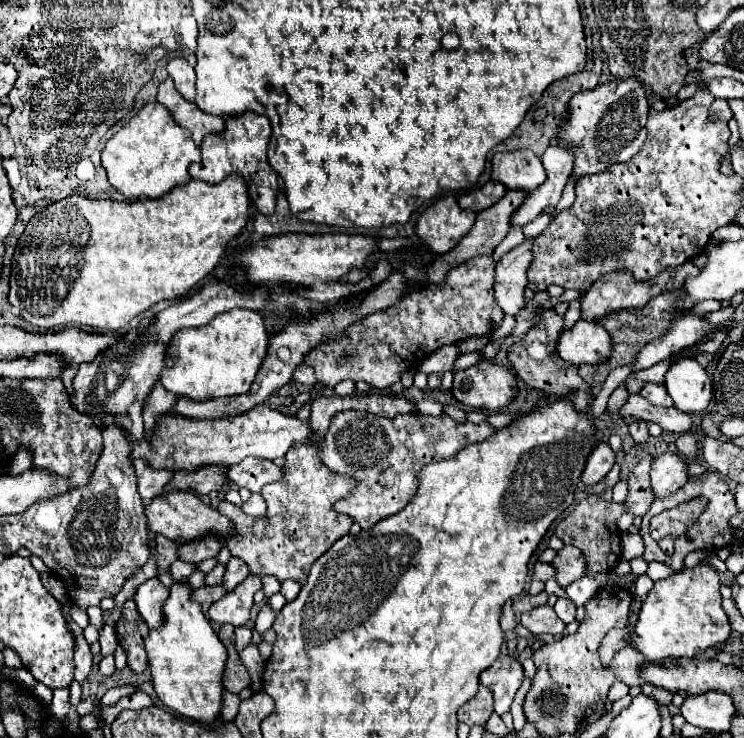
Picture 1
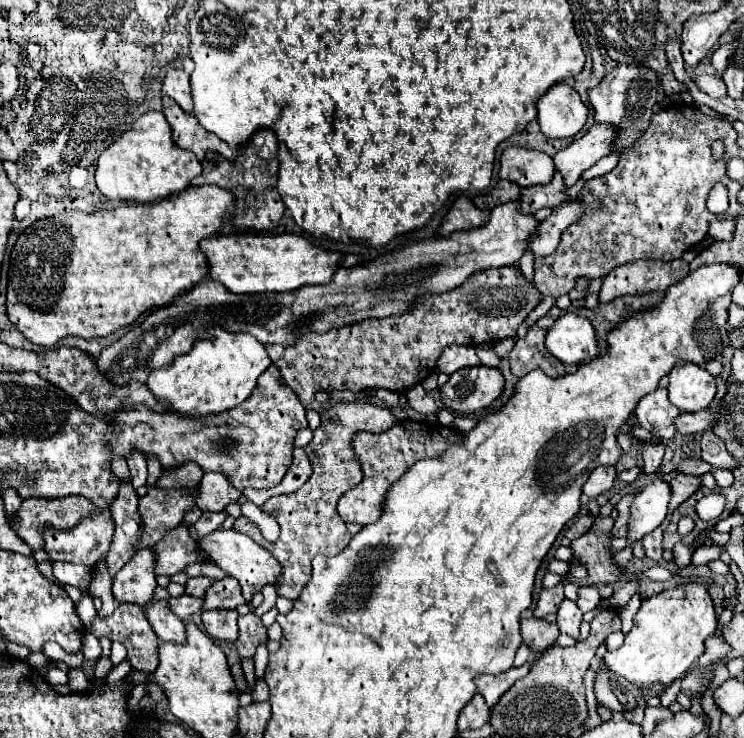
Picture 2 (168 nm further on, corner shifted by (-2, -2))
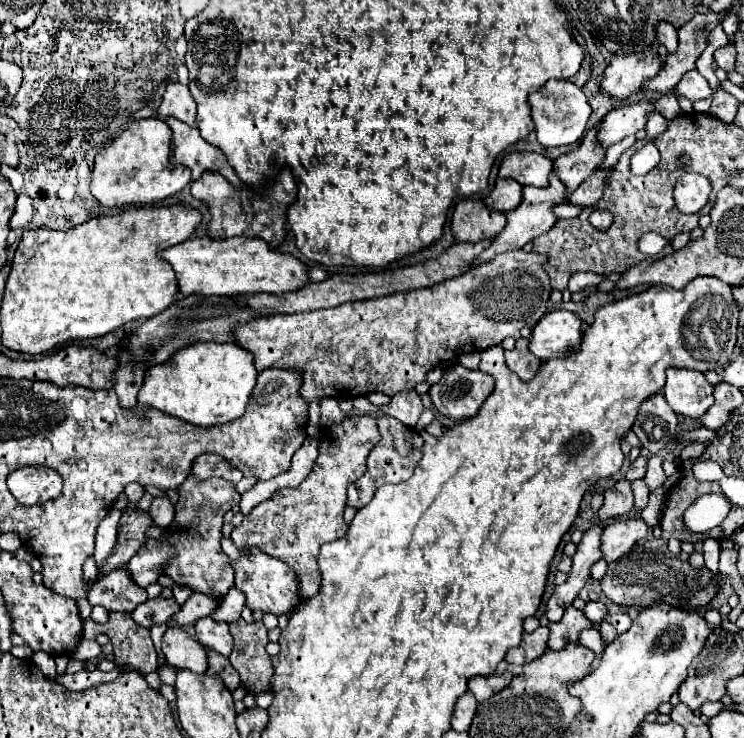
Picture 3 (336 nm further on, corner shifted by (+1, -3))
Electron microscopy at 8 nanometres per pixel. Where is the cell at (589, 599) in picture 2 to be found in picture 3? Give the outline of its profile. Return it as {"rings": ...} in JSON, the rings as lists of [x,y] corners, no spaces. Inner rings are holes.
{"rings":[[[588,600],[586,606],[584,606],[584,614],[588,620],[592,622],[604,622],[606,614],[608,614],[608,608],[604,602],[594,602],[594,600]]]}

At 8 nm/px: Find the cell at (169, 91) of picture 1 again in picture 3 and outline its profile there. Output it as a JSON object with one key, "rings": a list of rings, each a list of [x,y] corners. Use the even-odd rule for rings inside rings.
{"rings":[[[168,118],[166,122],[172,130],[172,162],[184,164],[192,170],[192,180],[200,178],[204,170],[220,172],[224,178],[228,178],[236,188],[242,186],[242,180],[236,176],[228,160],[212,146],[210,142],[204,142],[200,132],[176,118]]]}

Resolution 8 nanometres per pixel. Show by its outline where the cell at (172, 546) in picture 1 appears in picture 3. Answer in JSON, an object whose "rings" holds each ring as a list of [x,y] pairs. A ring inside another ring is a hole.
{"rings":[[[120,566],[98,578],[88,590],[88,602],[92,606],[100,604],[110,612],[132,612],[140,602],[146,602],[148,594],[146,588],[136,586],[132,576],[128,574],[126,566]]]}

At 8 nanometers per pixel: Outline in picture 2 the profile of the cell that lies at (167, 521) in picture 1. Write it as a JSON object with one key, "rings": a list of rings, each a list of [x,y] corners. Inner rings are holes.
{"rings":[[[217,529],[205,537],[199,539],[199,545],[207,551],[207,555],[231,577],[235,577],[243,589],[243,597],[247,599],[247,603],[251,603],[255,593],[261,593],[261,589],[265,585],[273,585],[277,587],[281,583],[281,565],[279,561],[261,545],[257,545],[255,541],[251,541],[251,537],[243,535],[243,533],[235,533],[235,529]]]}

